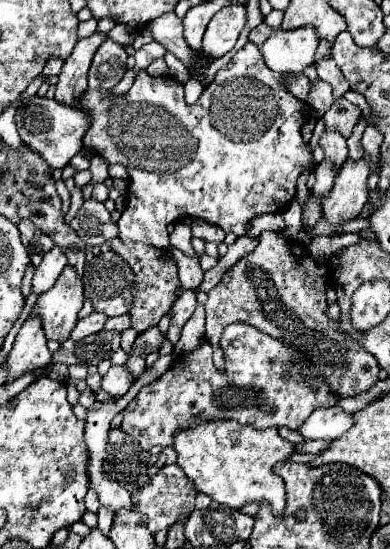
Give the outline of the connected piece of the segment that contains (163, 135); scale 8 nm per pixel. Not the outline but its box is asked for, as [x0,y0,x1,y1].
[76,42,316,248]

